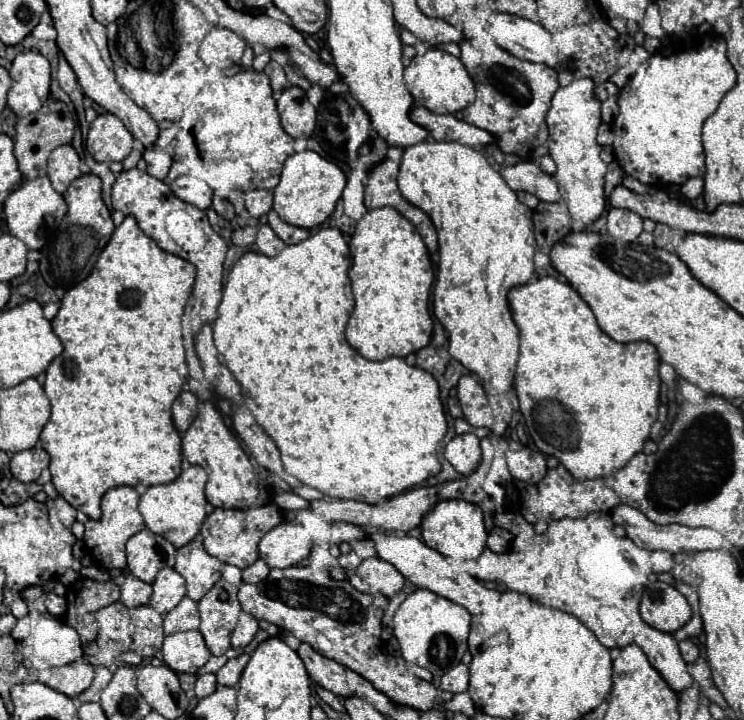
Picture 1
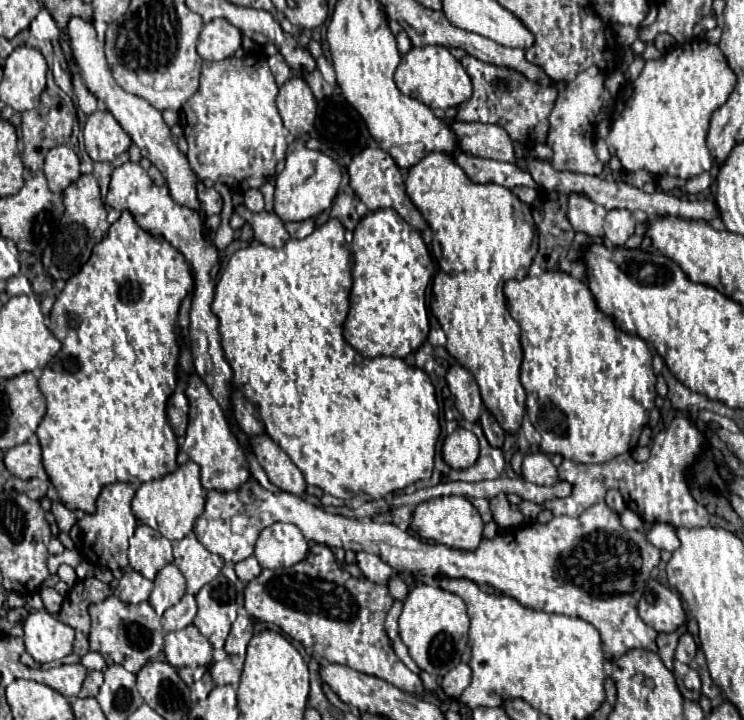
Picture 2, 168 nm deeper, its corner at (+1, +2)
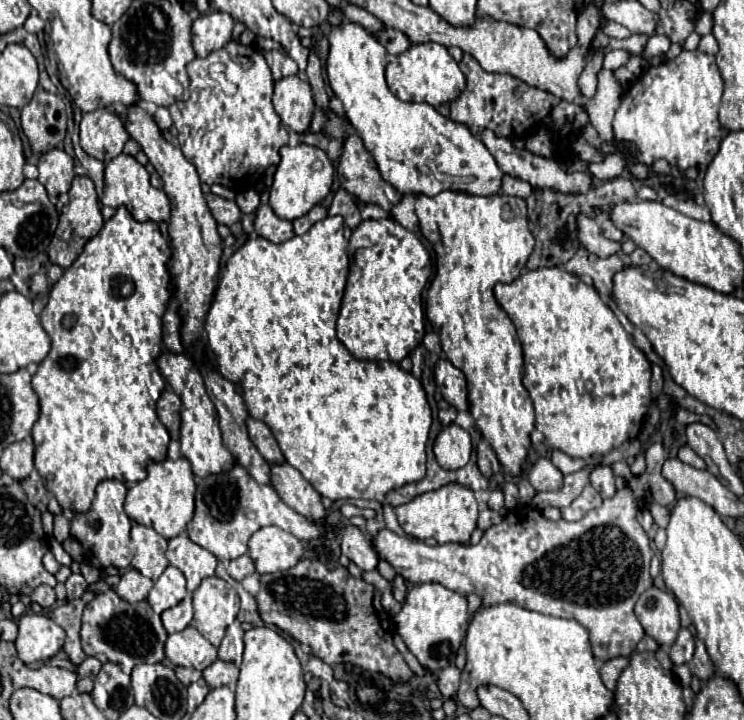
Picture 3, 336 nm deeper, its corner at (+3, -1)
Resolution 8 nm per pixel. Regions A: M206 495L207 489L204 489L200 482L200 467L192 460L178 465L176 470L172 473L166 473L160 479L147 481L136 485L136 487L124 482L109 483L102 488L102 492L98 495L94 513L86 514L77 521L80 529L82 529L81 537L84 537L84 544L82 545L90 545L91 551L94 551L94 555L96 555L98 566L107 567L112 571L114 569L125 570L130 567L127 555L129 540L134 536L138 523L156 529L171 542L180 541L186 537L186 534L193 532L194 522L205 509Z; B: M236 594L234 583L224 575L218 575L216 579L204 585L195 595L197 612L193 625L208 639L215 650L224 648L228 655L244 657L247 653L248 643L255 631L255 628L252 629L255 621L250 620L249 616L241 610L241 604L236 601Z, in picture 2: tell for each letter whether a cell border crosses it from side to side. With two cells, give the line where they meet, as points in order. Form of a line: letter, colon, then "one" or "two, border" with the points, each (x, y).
A: two, border (136, 487), (131, 499), (130, 510), (138, 522)
B: two, border (241, 610), (231, 623), (223, 647)

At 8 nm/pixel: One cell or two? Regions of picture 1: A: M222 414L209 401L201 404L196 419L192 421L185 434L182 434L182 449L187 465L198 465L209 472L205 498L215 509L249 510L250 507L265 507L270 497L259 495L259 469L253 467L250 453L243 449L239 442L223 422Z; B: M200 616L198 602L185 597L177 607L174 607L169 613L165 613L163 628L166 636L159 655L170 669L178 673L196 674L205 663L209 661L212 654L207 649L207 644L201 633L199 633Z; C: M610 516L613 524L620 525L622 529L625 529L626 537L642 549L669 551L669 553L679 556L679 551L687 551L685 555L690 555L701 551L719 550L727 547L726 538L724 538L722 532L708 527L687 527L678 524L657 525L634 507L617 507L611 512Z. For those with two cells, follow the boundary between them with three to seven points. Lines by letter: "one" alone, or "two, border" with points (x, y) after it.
A: one
B: two, border (198, 630), (180, 630), (166, 635)
C: one

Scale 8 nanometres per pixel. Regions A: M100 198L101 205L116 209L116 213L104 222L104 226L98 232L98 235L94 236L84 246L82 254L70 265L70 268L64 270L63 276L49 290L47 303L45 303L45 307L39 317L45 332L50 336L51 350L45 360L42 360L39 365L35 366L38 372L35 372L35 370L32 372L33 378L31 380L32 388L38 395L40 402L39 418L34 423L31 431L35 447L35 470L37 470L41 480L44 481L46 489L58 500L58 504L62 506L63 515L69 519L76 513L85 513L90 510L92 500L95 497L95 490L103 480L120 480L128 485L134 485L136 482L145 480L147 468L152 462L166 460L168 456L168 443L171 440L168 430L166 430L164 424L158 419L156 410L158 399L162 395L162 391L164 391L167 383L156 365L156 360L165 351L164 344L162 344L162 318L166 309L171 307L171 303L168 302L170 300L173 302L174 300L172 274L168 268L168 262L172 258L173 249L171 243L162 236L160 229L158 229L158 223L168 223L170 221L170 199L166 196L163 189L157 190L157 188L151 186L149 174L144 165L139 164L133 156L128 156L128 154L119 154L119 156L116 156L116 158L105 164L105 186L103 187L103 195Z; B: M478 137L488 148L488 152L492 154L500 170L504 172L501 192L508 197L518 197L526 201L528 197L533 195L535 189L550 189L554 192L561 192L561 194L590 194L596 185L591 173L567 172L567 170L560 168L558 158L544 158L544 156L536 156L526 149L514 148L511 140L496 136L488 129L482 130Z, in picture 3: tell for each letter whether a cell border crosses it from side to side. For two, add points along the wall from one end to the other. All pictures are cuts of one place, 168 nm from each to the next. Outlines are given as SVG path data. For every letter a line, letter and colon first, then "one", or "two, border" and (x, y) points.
A: two, border (117, 209), (122, 205), (139, 221), (149, 219), (157, 223)
B: two, border (505, 175), (512, 175), (522, 179), (533, 190)

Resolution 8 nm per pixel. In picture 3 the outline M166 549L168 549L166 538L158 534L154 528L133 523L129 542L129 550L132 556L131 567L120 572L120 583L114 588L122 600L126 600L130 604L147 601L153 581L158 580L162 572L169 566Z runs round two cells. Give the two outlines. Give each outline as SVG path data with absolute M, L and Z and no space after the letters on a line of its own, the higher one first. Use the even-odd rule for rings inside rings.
M133 523L129 542L131 567L150 580L158 580L169 566L166 549L166 538L158 534L154 528Z
M129 567L120 573L120 583L114 588L118 596L130 604L147 601L153 580L146 578L133 567Z

